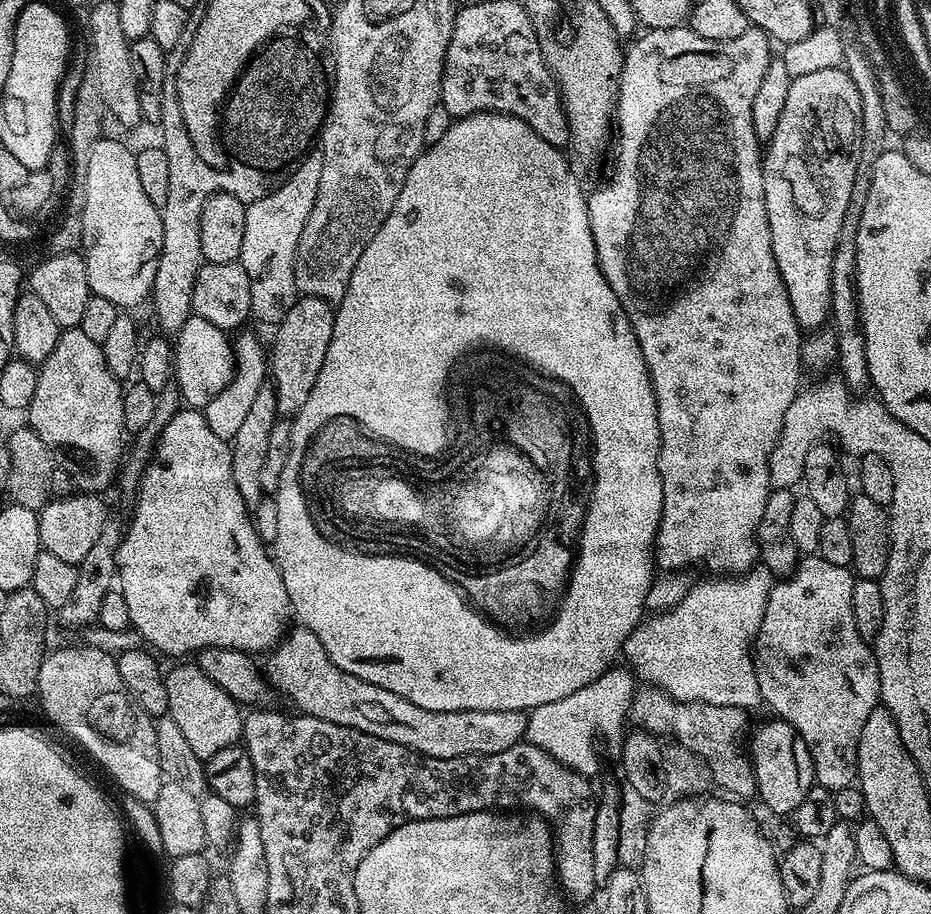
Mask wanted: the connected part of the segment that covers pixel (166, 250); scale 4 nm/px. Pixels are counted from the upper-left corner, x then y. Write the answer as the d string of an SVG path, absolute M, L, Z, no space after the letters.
M172 62L166 66L160 124L164 128L162 147L170 162L170 190L166 194L166 206L159 208L162 218L162 250L150 297L150 305L156 311L156 320L160 323L159 331L164 334L180 332L189 316L193 315L194 278L198 278L198 270L206 263L200 233L202 206L206 206L215 192L236 188L236 180L232 180L232 176L216 176L216 172L208 172L208 168L216 168L216 164L212 164L207 154L200 153L197 140L186 130L176 97L176 69L177 65Z

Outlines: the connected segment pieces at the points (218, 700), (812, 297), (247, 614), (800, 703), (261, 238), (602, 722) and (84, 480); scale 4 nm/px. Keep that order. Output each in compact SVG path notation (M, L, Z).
M180 662L177 668L168 668L164 681L168 695L168 715L182 729L182 734L198 754L198 758L207 762L218 750L233 747L244 735L244 717L241 705L236 703L218 682L210 682L206 674L195 663Z
M843 67L802 74L793 79L790 94L786 94L782 118L778 118L778 126L774 126L774 134L767 140L762 156L764 197L774 262L778 266L778 274L782 274L794 318L804 330L823 329L830 320L831 262L838 243L838 230L849 205L850 190L853 189L854 170L860 152L861 118L862 102L858 86L854 86L850 74Z
M178 410L170 422L160 431L160 439L144 469L144 476L140 480L140 489L137 490L134 503L136 509L132 512L132 521L127 521L126 531L121 545L118 546L116 556L116 574L118 577L118 590L122 598L126 598L126 606L130 610L130 622L137 637L145 645L151 646L157 653L165 652L168 656L184 658L202 648L233 648L239 652L249 654L267 653L284 639L289 631L288 616L290 620L290 605L286 594L286 582L282 582L280 567L266 549L265 541L260 539L256 532L253 517L242 502L242 494L238 494L238 486L234 486L234 470L232 469L232 449L229 441L218 438L214 430L206 422L203 411Z
M808 554L797 563L794 571L772 585L768 601L766 602L766 614L762 614L762 626L756 635L756 642L752 649L752 661L754 662L754 674L758 678L758 690L760 699L765 705L773 708L779 719L785 720L808 744L810 758L812 759L812 775L815 783L821 784L826 790L836 792L842 787L850 787L857 783L856 767L858 766L858 738L862 738L862 726L866 726L866 718L870 718L870 710L874 710L881 703L880 699L880 675L878 674L878 662L873 645L858 634L858 626L854 626L854 610L850 610L850 594L854 594L854 582L857 577L851 567L834 566L819 554Z
M309 151L293 167L284 183L279 184L273 192L268 192L261 200L249 203L246 207L246 238L242 238L242 254L238 262L250 278L252 316L269 326L275 326L282 318L286 318L286 310L290 310L290 306L294 306L296 301L298 293L294 282L294 266L296 265L298 238L302 238L302 226L306 226L306 218L310 218L314 198L318 198L318 181L322 179L323 165L323 151Z
M627 667L608 668L598 678L594 678L590 686L582 686L582 690L574 690L574 694L566 698L558 698L558 702L546 702L546 706L538 706L527 713L528 725L524 731L524 740L538 746L538 750L546 750L550 758L565 764L579 776L595 777L595 772L600 768L600 739L605 736L613 746L621 743L622 733L625 731L624 724L626 725L628 720L628 709L632 707L632 697L637 688L638 681Z
M80 327L63 329L58 338L58 346L54 346L50 358L46 358L39 369L33 400L26 409L27 423L52 451L52 459L59 471L61 468L84 494L104 494L111 484L113 487L126 456L126 429L122 418L124 388L106 366L106 358L100 346L101 344L94 342L94 338L82 334Z

